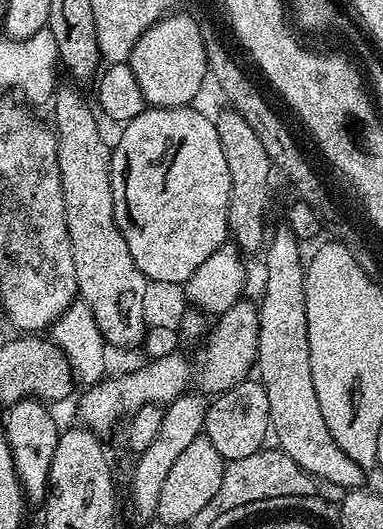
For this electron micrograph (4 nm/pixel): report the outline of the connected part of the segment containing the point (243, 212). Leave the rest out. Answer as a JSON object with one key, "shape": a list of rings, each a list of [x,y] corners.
{"shape":[[[227,110],[215,117],[218,138],[222,142],[222,154],[226,154],[226,166],[230,166],[230,202],[228,203],[228,231],[235,247],[241,253],[256,252],[265,247],[264,210],[268,206],[268,179],[274,173],[272,159],[266,154],[266,146],[258,134],[250,130],[240,113]]]}

